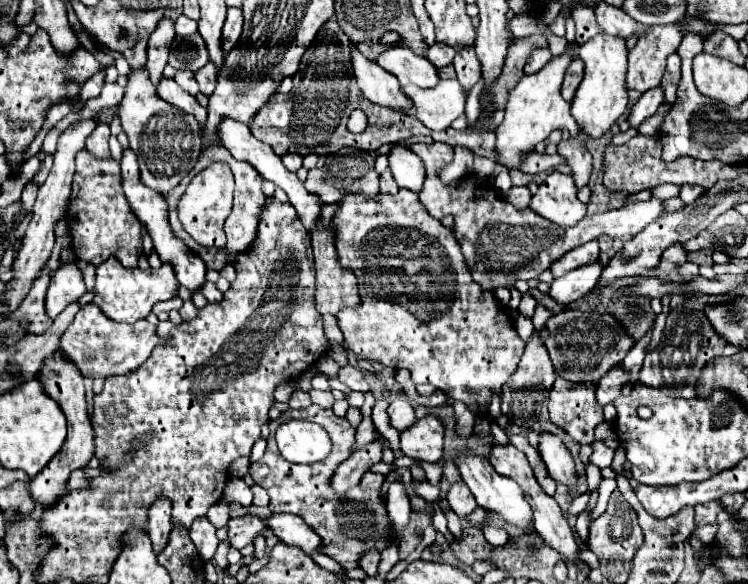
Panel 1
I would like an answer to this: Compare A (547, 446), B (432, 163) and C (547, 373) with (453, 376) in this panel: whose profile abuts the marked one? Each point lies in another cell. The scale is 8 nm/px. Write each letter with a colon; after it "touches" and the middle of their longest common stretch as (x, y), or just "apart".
A: apart
B: touches (466, 265)
C: touches (517, 365)

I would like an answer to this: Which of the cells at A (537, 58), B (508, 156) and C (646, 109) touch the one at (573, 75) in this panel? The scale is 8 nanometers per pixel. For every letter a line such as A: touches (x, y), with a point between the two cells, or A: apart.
A: apart
B: touches (561, 83)
C: apart

